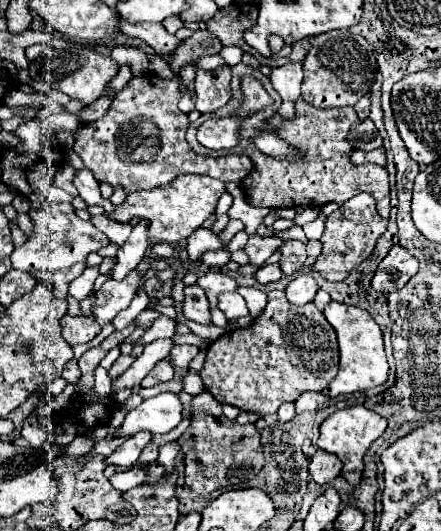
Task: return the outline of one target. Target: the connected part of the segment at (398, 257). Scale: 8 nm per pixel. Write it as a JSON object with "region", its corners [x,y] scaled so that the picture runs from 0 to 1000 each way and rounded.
{"region":[[[891,461],[878,484],[859,495],[859,507],[850,510],[841,537],[859,552],[905,548],[946,514],[946,507],[950,492],[918,465]]]}

